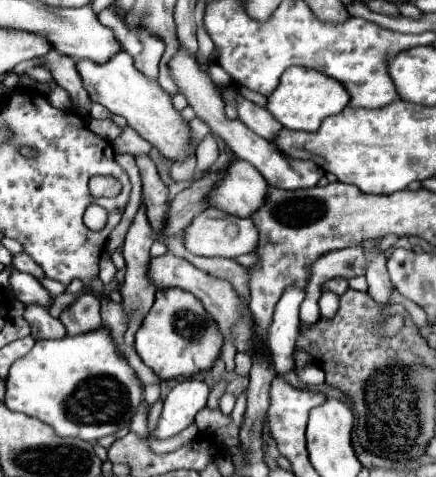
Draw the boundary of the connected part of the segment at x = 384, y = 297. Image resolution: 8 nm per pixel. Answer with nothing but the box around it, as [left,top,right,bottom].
[361,241,393,307]

